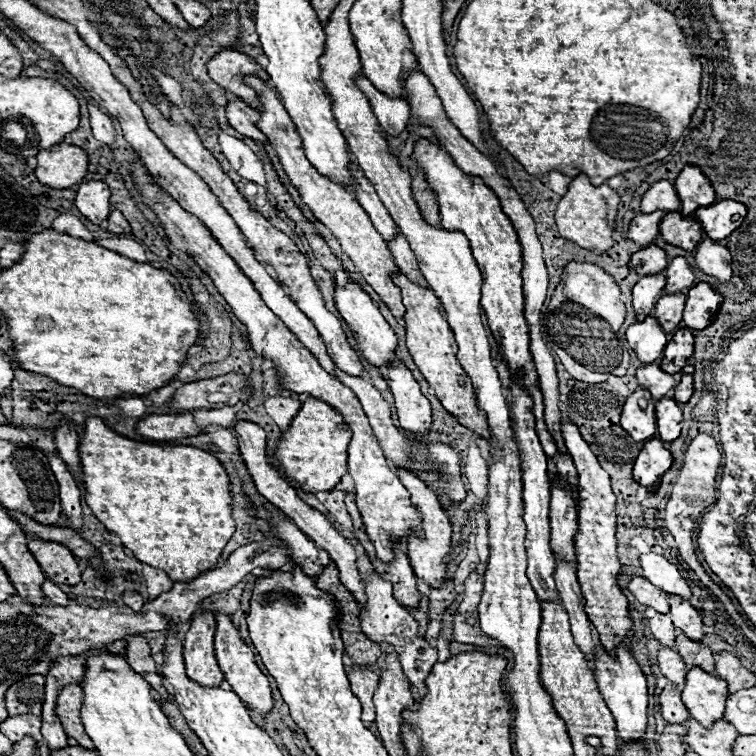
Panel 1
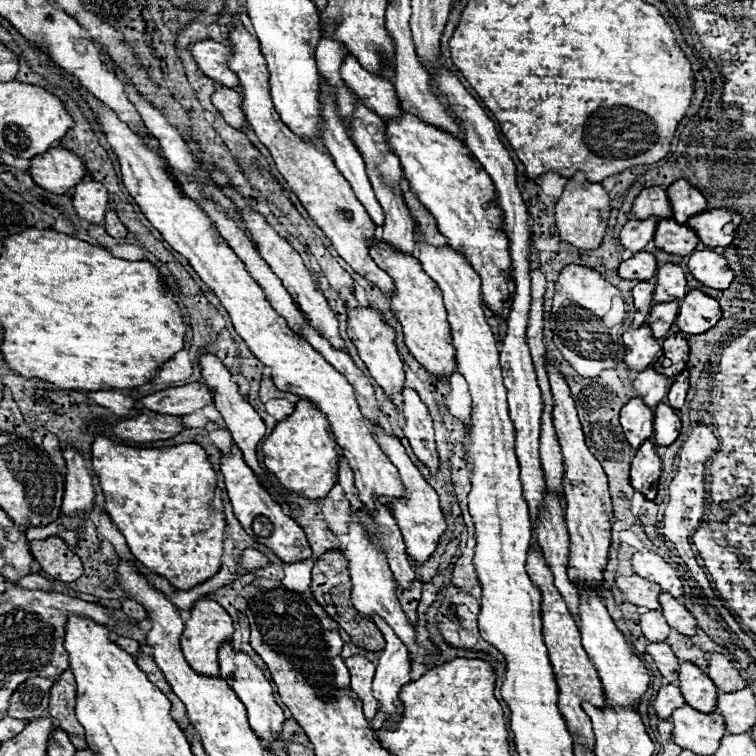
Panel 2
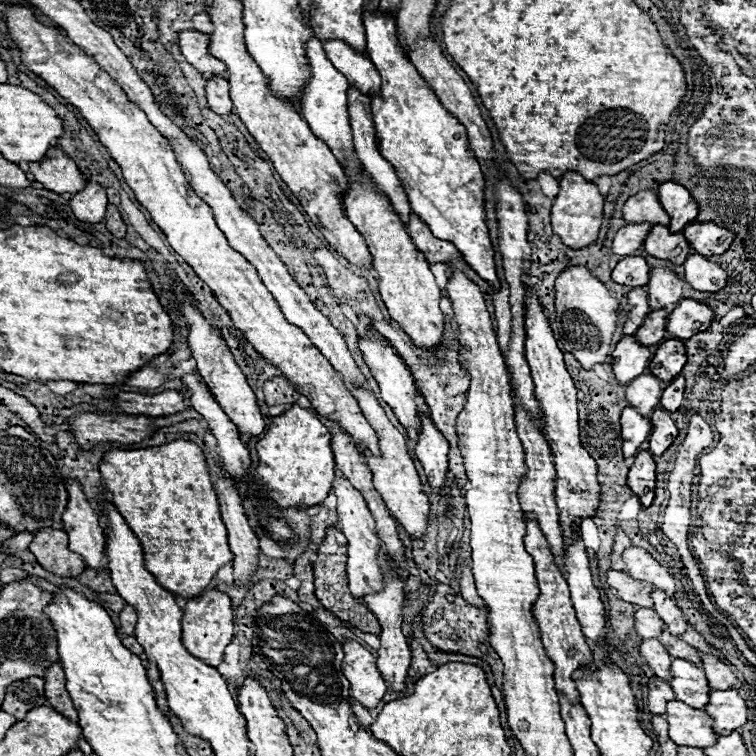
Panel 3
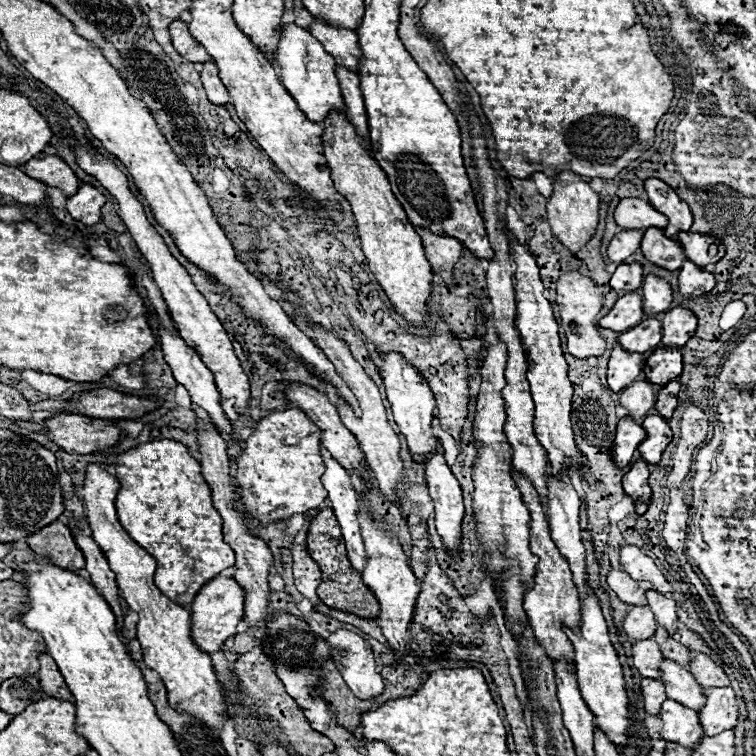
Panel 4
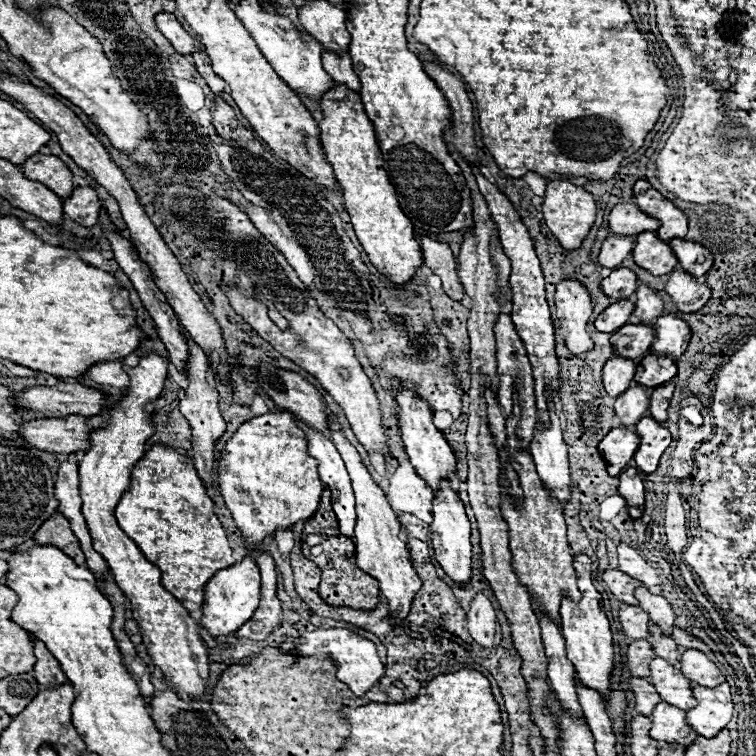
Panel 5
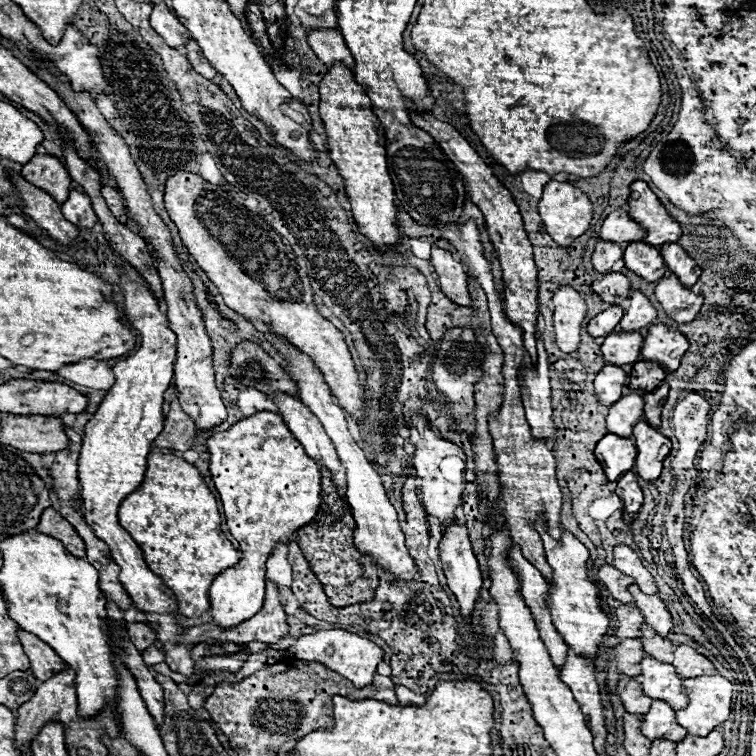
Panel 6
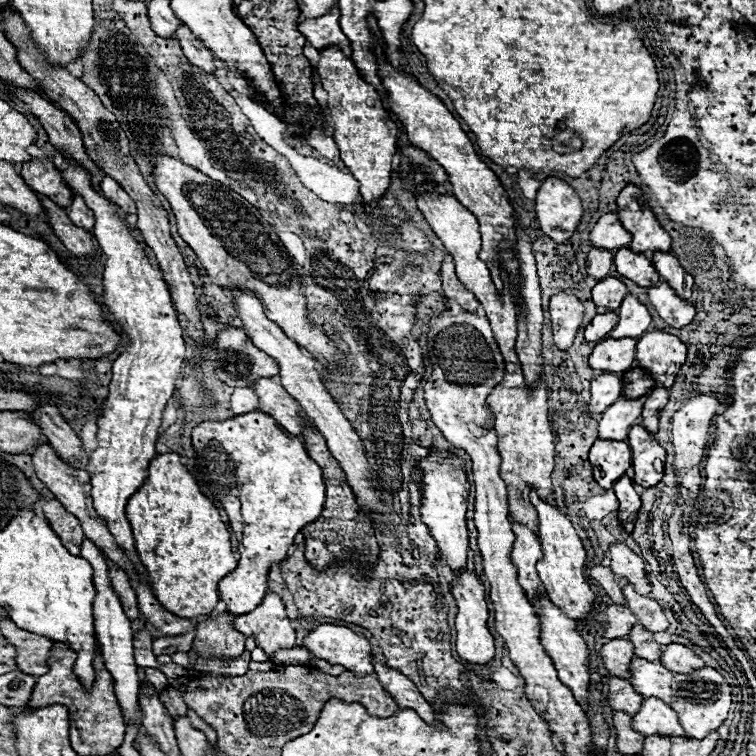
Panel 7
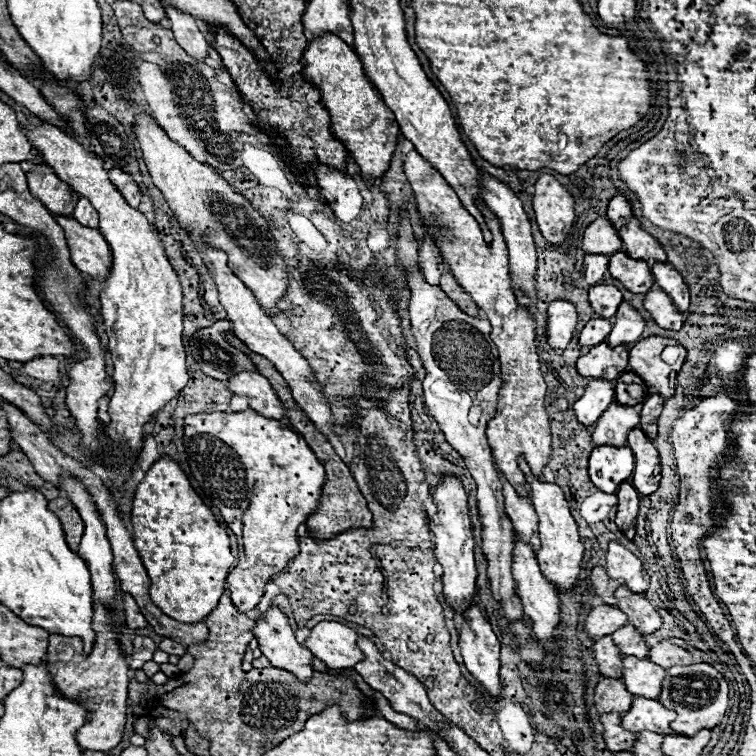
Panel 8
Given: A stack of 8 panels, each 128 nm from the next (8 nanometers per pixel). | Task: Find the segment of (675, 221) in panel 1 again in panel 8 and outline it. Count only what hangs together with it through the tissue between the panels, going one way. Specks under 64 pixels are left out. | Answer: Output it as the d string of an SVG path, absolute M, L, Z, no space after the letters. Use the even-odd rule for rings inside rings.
M616 252L610 258L608 270L612 272L612 276L616 280L620 280L634 294L646 294L654 284L650 264L636 262L634 258L628 258L628 254L624 254L624 252Z

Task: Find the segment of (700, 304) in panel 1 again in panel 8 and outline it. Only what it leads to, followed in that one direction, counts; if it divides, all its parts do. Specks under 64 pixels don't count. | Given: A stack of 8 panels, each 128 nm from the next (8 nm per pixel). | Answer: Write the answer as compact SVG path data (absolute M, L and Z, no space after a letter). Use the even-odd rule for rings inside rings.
M648 336L636 342L630 348L630 366L632 370L642 376L648 388L656 388L660 396L670 398L674 396L674 386L670 382L670 374L678 372L680 366L684 364L686 350L680 346L680 356L674 364L666 364L660 354L666 346L678 346L676 340L672 338L662 338L662 336Z

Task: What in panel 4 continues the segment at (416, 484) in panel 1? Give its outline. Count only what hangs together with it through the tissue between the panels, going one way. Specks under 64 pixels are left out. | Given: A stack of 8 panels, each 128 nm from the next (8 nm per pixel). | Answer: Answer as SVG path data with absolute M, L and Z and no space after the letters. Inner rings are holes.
M312 324L312 330L314 330L314 342L318 348L322 348L322 352L330 358L330 362L336 366L336 372L340 376L344 376L344 382L348 384L348 388L356 394L358 402L360 402L360 408L362 408L362 418L356 418L352 408L348 404L344 404L340 398L338 398L338 412L340 412L340 418L344 422L344 426L358 438L360 446L362 446L362 452L366 456L366 462L370 466L370 470L374 472L376 480L378 480L378 488L380 492L390 500L390 502L398 502L398 494L396 494L396 488L398 488L398 482L404 482L404 462L400 458L400 438L398 434L392 430L392 426L388 424L388 418L386 418L386 408L380 400L380 392L376 388L376 384L364 374L362 366L352 358L348 346L344 344L344 340L336 338L336 334L332 330L326 330L324 326L320 324Z

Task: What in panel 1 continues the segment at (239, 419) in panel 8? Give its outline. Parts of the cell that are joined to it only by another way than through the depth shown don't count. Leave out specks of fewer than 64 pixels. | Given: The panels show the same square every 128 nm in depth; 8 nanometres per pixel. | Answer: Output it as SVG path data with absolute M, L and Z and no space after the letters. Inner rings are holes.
M308 398L296 418L292 420L290 428L282 434L276 450L276 458L284 466L286 478L292 478L300 484L304 492L322 492L332 490L342 476L348 472L346 468L346 448L352 438L352 430L348 430L348 424L340 414L330 408L328 404ZM200 612L192 616L190 630L184 634L184 662L186 674L202 686L222 686L224 674L214 656L214 612Z

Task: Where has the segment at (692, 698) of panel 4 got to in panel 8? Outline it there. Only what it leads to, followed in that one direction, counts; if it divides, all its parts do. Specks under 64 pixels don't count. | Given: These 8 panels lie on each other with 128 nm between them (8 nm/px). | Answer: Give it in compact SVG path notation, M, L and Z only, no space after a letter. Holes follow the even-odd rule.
M634 656L624 658L624 684L630 694L644 698L658 698L662 690L662 682L666 678L666 670L656 666L650 660L640 660Z

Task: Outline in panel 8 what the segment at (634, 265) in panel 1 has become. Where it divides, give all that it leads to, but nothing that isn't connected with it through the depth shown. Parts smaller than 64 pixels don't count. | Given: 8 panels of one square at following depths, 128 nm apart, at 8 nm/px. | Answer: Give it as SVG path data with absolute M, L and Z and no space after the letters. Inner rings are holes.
M596 284L596 286L590 286L588 298L598 316L612 318L622 302L622 292L618 286L612 286L612 284Z

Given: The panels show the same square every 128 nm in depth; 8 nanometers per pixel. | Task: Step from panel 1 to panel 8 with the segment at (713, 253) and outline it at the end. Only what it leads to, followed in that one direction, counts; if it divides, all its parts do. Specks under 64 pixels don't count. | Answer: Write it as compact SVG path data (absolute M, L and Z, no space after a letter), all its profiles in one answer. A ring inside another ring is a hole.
M650 290L644 298L644 306L646 310L654 316L656 324L666 328L666 330L680 330L686 322L686 314L680 314L680 310L676 310L672 306L672 300L668 300L668 296L664 294L664 290Z

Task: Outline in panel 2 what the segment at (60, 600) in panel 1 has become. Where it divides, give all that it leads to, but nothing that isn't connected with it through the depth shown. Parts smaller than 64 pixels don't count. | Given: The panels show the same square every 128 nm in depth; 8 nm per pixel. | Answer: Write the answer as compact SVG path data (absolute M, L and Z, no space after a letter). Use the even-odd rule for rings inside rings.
M28 574L24 578L18 580L18 586L22 588L28 588L28 590L44 590L44 592L54 592L54 586L52 586L52 580L40 576L40 574Z

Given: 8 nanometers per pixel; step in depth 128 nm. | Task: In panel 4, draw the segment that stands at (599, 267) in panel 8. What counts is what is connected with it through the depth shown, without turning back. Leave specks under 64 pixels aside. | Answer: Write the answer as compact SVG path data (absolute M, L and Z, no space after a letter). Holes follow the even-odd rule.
M622 230L622 232L618 232L608 246L610 262L622 264L628 256L632 256L640 248L642 236L644 236L644 230Z

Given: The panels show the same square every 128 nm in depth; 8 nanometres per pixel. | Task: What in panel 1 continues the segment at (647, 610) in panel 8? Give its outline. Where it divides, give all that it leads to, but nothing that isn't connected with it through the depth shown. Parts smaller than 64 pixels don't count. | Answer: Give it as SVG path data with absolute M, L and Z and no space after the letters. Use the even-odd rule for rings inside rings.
M670 596L670 618L678 630L682 630L692 640L704 638L704 624L700 612L684 598Z

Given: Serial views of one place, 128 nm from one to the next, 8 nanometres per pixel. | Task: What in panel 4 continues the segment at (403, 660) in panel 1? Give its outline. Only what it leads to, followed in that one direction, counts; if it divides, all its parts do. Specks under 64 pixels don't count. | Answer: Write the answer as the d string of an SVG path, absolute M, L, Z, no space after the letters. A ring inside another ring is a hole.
M320 450L324 462L326 462L326 472L322 476L322 484L328 490L328 498L332 502L332 510L340 522L342 536L346 542L348 550L348 560L352 562L352 568L362 574L364 562L368 560L366 550L364 550L364 540L360 534L360 524L358 524L358 498L356 490L350 482L350 474L330 456L328 450Z

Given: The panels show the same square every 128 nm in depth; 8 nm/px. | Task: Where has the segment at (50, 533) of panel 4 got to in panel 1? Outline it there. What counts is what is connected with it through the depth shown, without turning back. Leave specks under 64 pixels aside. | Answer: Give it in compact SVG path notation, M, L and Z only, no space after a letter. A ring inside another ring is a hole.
M30 538L28 550L32 550L46 578L56 584L76 586L80 582L80 566L72 552L56 542L44 542L38 538Z

